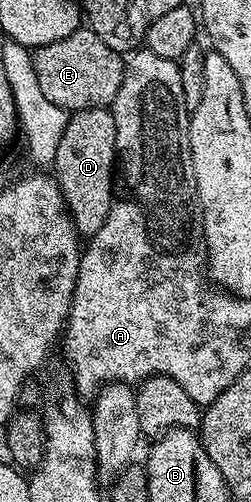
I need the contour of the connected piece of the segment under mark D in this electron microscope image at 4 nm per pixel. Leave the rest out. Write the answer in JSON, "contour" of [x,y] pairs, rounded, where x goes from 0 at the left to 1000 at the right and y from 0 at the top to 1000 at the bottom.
{"contour":[[[430,215],[295,223],[251,261],[251,277],[235,277],[235,301],[219,301],[203,345],[251,380],[291,450],[327,474],[375,472],[442,420],[466,319],[466,263],[446,223]]]}

